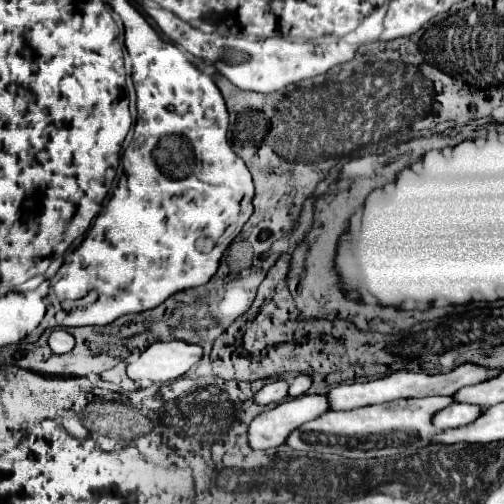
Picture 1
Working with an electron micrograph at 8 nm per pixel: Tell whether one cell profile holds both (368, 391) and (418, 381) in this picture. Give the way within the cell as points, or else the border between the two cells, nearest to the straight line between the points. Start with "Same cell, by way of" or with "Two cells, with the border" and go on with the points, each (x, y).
Same cell, by way of (392, 387)

